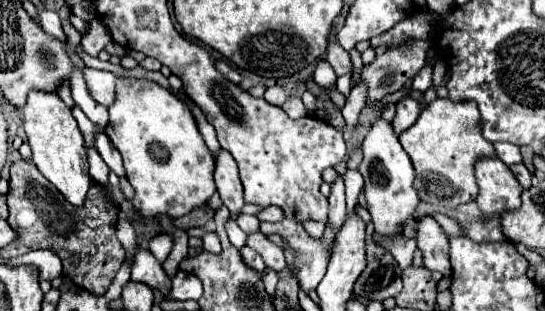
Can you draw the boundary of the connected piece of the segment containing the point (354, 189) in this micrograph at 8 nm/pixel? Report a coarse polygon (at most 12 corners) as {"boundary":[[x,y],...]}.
{"boundary":[[347,170],[345,183],[347,214],[358,203],[364,179],[358,170]]}

